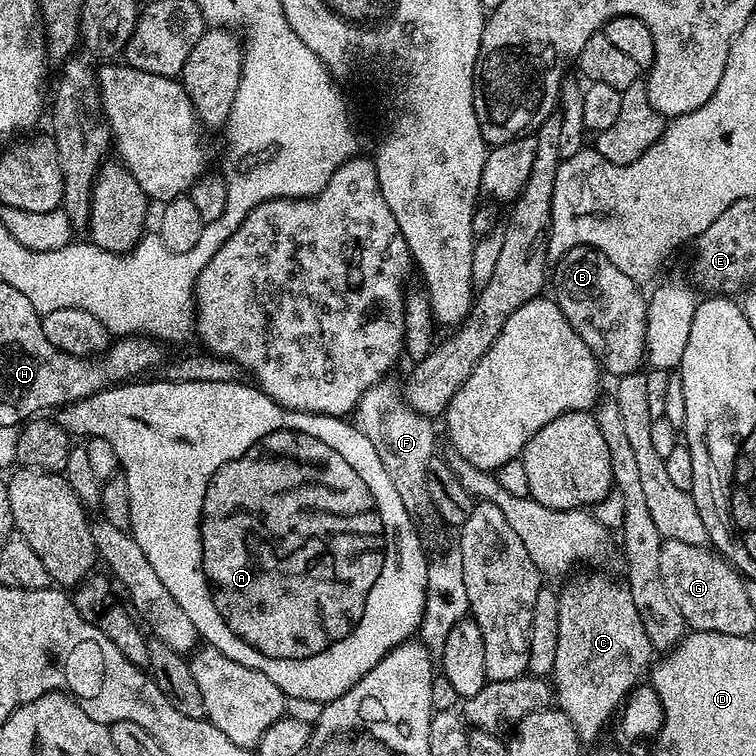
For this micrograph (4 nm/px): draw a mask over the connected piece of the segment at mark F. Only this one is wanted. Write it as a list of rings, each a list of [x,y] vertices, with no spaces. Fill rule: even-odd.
[[[385,378],[362,394],[354,409],[354,424],[368,439],[370,446],[374,446],[378,458],[382,458],[382,466],[386,466],[386,474],[390,474],[390,482],[394,482],[394,490],[398,490],[408,515],[419,518],[433,511],[426,478],[427,464],[438,452],[436,432],[432,429],[433,421],[405,403],[401,389],[397,385],[395,388],[390,381]]]

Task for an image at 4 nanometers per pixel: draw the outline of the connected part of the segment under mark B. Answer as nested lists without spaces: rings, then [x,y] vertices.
[[[586,244],[574,246],[562,259],[555,261],[550,284],[551,287],[552,284],[556,287],[554,299],[562,310],[562,314],[566,314],[566,318],[570,322],[570,326],[574,326],[578,338],[582,338],[582,342],[586,342],[586,346],[590,346],[590,350],[600,361],[601,369],[607,375],[609,372],[612,378],[619,378],[641,371],[640,363],[643,365],[646,360],[644,347],[646,346],[646,318],[648,317],[646,296],[645,293],[640,293],[643,292],[641,285],[626,278],[626,274],[622,274],[622,270],[618,270],[618,266],[614,266],[614,262],[610,262],[610,258],[606,258],[606,254],[602,254],[597,248]]]

